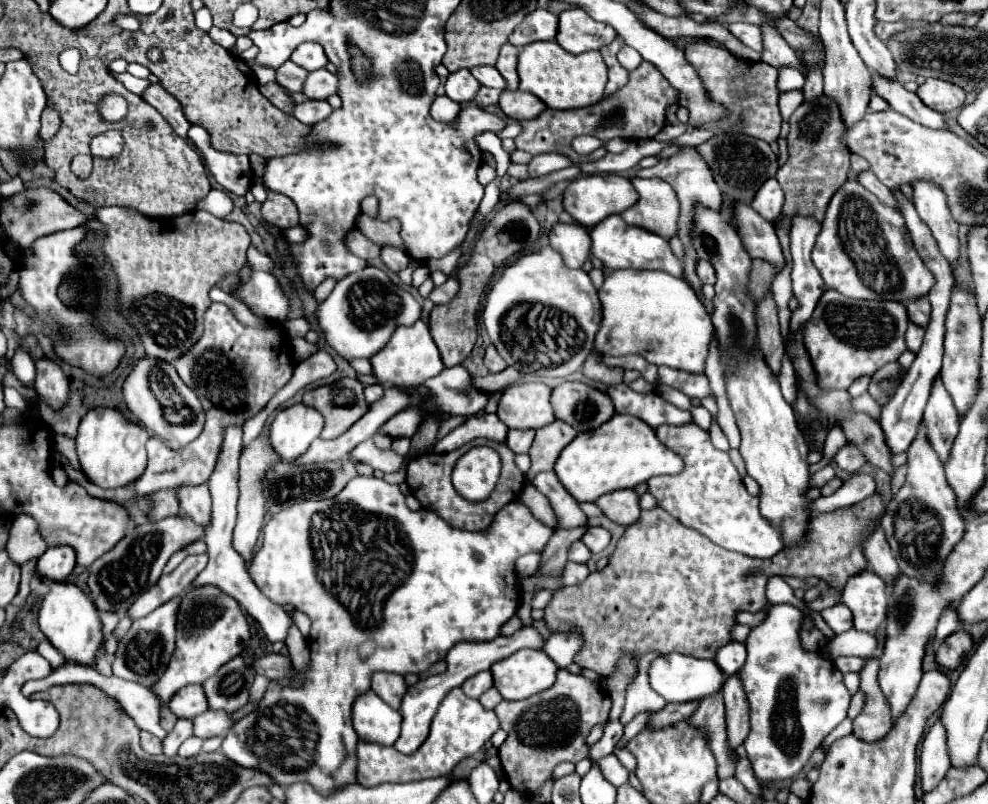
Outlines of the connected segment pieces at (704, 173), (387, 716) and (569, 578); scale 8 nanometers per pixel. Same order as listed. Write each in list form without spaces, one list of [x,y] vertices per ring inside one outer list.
[[[681,148],[681,152],[677,156],[671,156],[667,160],[661,160],[657,166],[653,168],[645,168],[645,170],[639,170],[637,176],[641,178],[661,178],[665,182],[671,184],[671,188],[675,190],[677,198],[679,198],[679,204],[681,204],[681,214],[679,214],[679,230],[677,230],[677,236],[679,240],[683,242],[683,250],[685,250],[685,256],[683,256],[683,272],[685,272],[685,280],[687,284],[691,284],[691,288],[695,290],[695,294],[703,300],[703,292],[701,292],[701,286],[703,282],[699,282],[699,276],[695,274],[695,262],[697,262],[697,254],[695,254],[695,246],[691,242],[691,230],[693,230],[693,222],[695,222],[695,206],[701,204],[701,206],[707,206],[711,210],[721,210],[723,206],[723,196],[721,196],[721,190],[719,186],[715,184],[713,176],[711,176],[711,170],[707,168],[707,164],[699,158],[699,154],[693,150],[693,148]]]
[[[371,690],[361,694],[353,704],[353,728],[365,742],[391,746],[399,738],[401,714],[389,708]]]
[[[569,562],[565,568],[565,574],[563,574],[563,580],[565,580],[565,586],[573,586],[573,584],[581,584],[587,576],[589,576],[589,568],[585,564]]]

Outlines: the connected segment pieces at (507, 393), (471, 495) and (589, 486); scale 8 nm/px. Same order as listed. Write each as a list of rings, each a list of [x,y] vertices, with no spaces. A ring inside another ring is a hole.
[[[513,384],[501,394],[497,416],[505,424],[533,424],[555,420],[553,408],[549,404],[551,388],[545,384]]]
[[[489,446],[471,448],[453,468],[453,486],[469,502],[487,500],[501,474],[501,458]]]
[[[615,414],[607,424],[577,434],[575,442],[559,454],[559,462],[555,462],[553,470],[577,502],[595,502],[607,492],[635,488],[653,476],[679,474],[683,470],[683,460],[665,448],[657,440],[655,430],[643,420],[627,414]]]

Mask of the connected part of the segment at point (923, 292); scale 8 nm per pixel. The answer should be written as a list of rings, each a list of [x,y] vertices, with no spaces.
[[[847,180],[831,198],[811,260],[827,288],[859,300],[897,300],[927,296],[933,274],[923,266],[899,212],[883,206],[857,180]]]

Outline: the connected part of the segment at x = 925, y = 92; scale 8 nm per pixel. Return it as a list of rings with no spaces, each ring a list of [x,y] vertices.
[[[927,78],[925,84],[919,86],[917,96],[921,98],[921,102],[925,106],[929,106],[931,110],[937,112],[951,112],[957,110],[965,104],[965,90],[945,82],[945,80],[937,80],[937,78]]]

